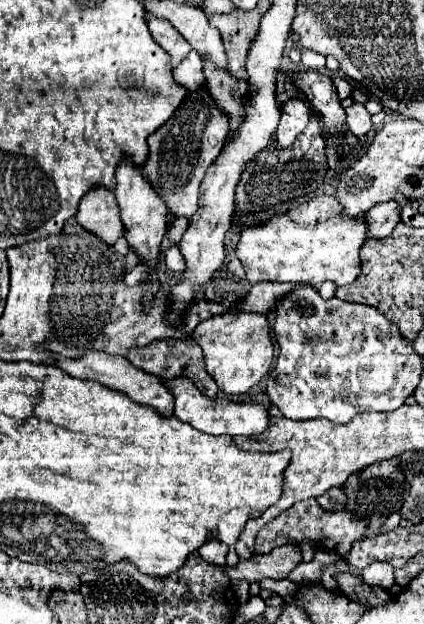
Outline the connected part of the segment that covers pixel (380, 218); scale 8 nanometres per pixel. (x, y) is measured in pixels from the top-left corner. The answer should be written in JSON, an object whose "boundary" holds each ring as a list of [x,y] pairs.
{"boundary":[[[389,200],[381,206],[375,206],[367,214],[369,238],[385,238],[401,222],[401,206],[395,200]]]}

